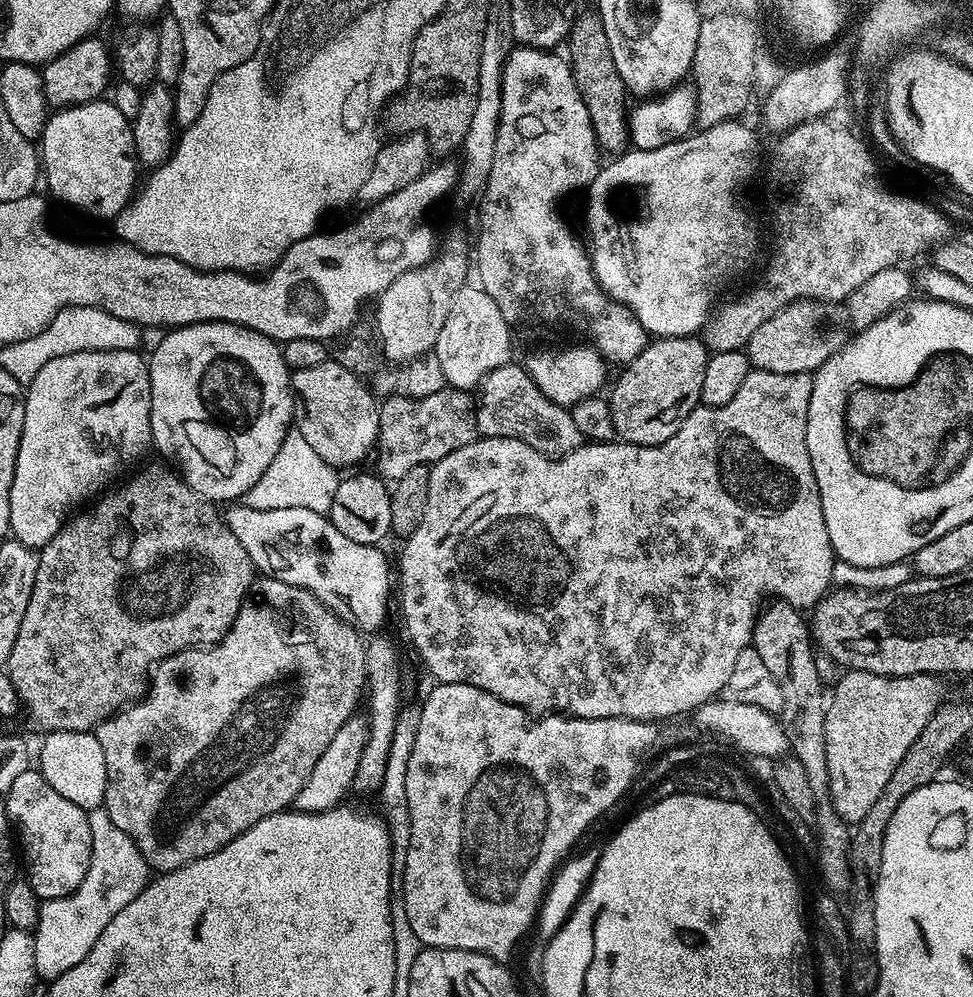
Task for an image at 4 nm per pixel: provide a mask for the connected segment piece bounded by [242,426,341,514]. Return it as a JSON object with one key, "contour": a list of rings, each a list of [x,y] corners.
{"contour":[[[293,426],[288,429],[286,438],[282,438],[282,446],[278,446],[278,454],[266,466],[266,474],[250,486],[250,490],[242,497],[242,503],[254,510],[314,510],[327,514],[332,505],[334,490],[338,490],[341,477],[337,469],[332,468],[302,438],[299,430]]]}

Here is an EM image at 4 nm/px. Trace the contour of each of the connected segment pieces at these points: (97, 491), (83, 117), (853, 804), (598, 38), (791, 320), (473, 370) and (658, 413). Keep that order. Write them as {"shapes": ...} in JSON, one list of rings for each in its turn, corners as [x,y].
{"shapes":[[[[139,351],[71,352],[46,362],[24,393],[22,438],[8,495],[8,526],[15,540],[33,550],[45,548],[83,500],[99,497],[115,476],[122,475],[135,460],[142,459],[148,448],[150,452],[153,447],[151,409],[148,360]]],[[[101,98],[53,111],[44,123],[38,155],[49,190],[66,207],[92,220],[115,221],[133,199],[138,161],[134,155],[132,126],[111,99]]],[[[861,668],[845,673],[835,681],[836,693],[831,693],[824,710],[826,766],[830,770],[828,795],[832,806],[845,824],[855,826],[878,802],[890,774],[898,770],[898,762],[902,762],[914,738],[926,730],[926,722],[946,693],[936,674],[883,676]]],[[[595,10],[581,11],[566,41],[567,59],[572,66],[572,77],[578,86],[578,94],[582,94],[582,102],[586,102],[586,110],[590,114],[590,122],[594,126],[596,143],[608,154],[620,154],[629,147],[630,133],[628,117],[630,115],[629,93],[622,82],[622,74],[618,74],[618,66],[614,66],[614,54],[610,54],[610,42],[606,38],[606,26],[602,26],[600,13]]],[[[795,300],[754,330],[746,345],[748,361],[753,369],[762,372],[812,374],[838,350],[842,350],[853,328],[852,319],[843,303],[835,300]]],[[[460,288],[458,294],[454,294],[454,302],[450,302],[450,314],[446,314],[446,322],[442,322],[442,334],[438,334],[434,349],[442,366],[445,385],[475,389],[494,370],[498,370],[498,366],[509,363],[513,359],[511,331],[508,320],[502,318],[502,310],[498,310],[498,302],[494,302],[494,298],[490,298],[483,288]]],[[[661,336],[653,339],[634,359],[623,365],[620,377],[607,397],[616,436],[625,444],[654,446],[666,442],[682,426],[685,418],[700,404],[702,377],[706,375],[706,362],[710,349],[703,339],[696,336]]]]}

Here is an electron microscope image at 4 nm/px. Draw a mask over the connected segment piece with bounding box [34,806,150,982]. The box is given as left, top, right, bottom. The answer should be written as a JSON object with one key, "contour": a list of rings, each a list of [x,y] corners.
{"contour":[[[103,806],[87,811],[90,822],[90,866],[86,878],[68,896],[54,898],[41,903],[38,926],[34,930],[34,966],[41,981],[58,979],[70,966],[78,966],[90,946],[98,942],[102,930],[110,926],[110,918],[125,906],[130,906],[134,898],[147,885],[150,869],[142,858],[138,846],[121,830]]]}

